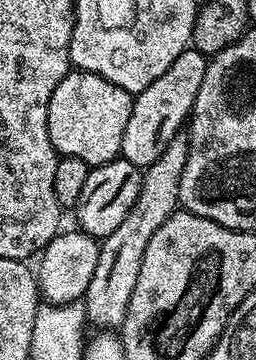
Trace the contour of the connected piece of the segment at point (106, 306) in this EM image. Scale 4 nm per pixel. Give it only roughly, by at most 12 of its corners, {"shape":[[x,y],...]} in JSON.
{"shape":[[190,141],[142,173],[136,206],[101,241],[84,297],[98,330],[121,329],[148,241],[179,211]]}

